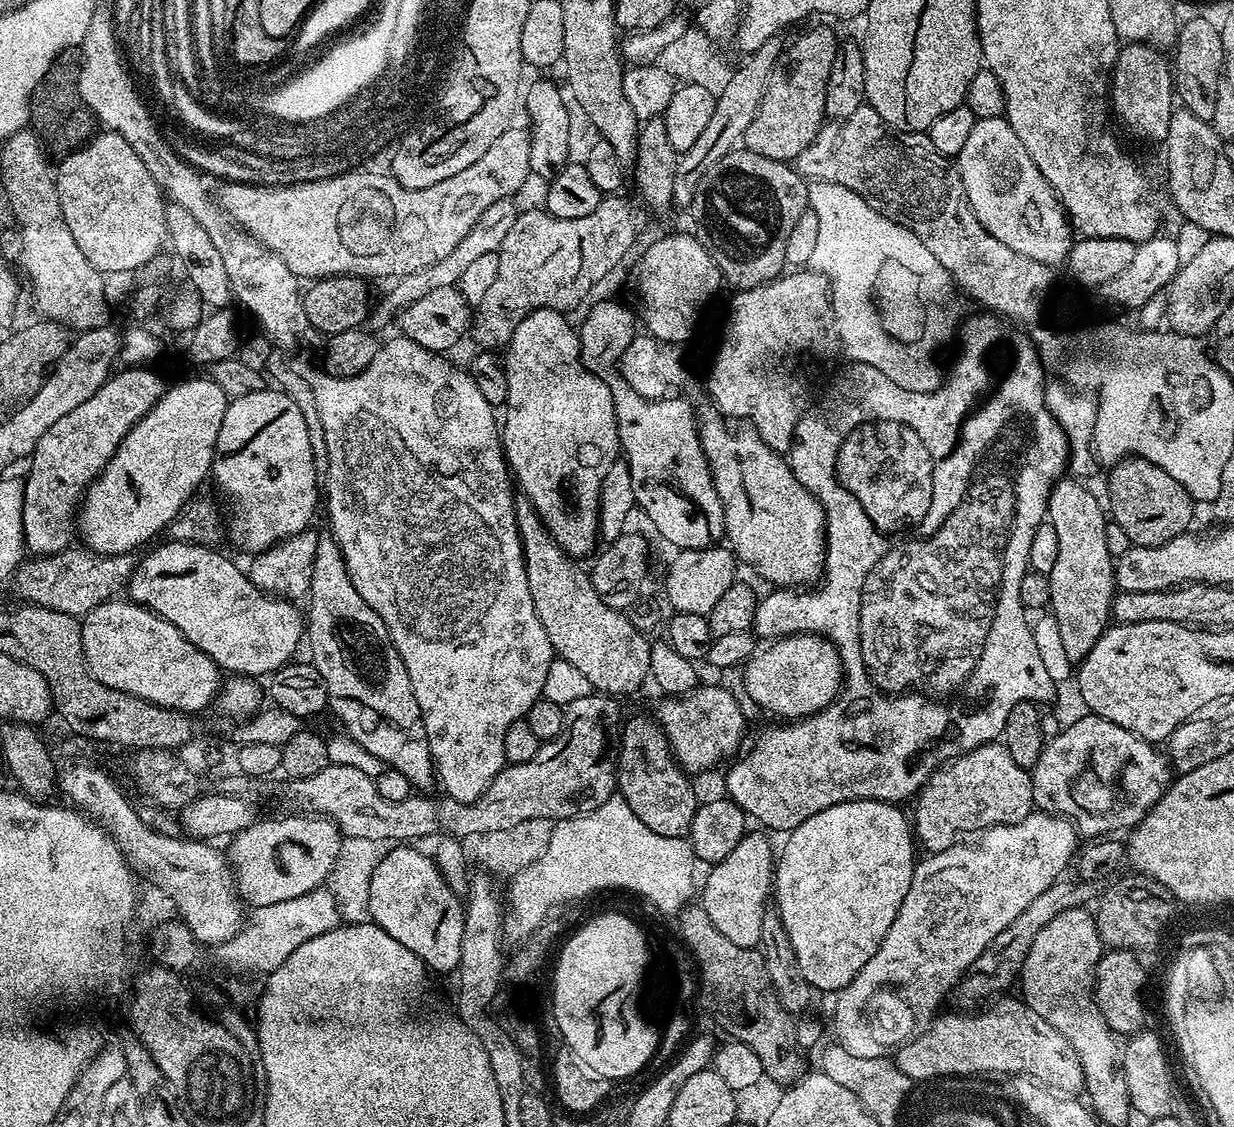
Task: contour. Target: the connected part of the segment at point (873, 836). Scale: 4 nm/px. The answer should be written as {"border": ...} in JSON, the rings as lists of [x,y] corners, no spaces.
{"border":[[[843,800],[802,822],[797,828],[787,833],[784,849],[779,849],[778,859],[774,864],[774,905],[775,911],[779,913],[782,926],[793,946],[794,958],[798,962],[798,969],[809,986],[817,993],[832,992],[839,993],[841,988],[846,988],[853,978],[870,962],[872,955],[880,949],[882,938],[886,938],[886,930],[890,922],[896,917],[896,911],[900,908],[902,898],[906,898],[906,890],[910,890],[912,881],[912,844],[914,848],[914,828],[904,817],[903,807],[887,800]]]}

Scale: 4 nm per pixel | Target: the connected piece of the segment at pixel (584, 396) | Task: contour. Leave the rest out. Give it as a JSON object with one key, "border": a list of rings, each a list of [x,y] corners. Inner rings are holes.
{"border":[[[539,308],[534,310],[522,322],[518,322],[518,330],[510,338],[506,346],[506,367],[508,369],[508,402],[502,412],[502,447],[504,449],[504,459],[507,460],[511,475],[515,483],[522,491],[523,499],[529,500],[534,506],[534,510],[540,516],[540,521],[544,523],[544,529],[548,532],[549,538],[559,546],[565,554],[572,558],[581,558],[592,547],[595,549],[600,535],[601,517],[600,517],[600,487],[602,478],[612,461],[617,459],[618,449],[620,447],[620,436],[616,433],[616,411],[612,395],[608,389],[607,383],[600,380],[591,372],[589,365],[582,359],[580,353],[580,337],[577,329],[568,321],[569,317],[563,312],[556,312],[553,308]]]}

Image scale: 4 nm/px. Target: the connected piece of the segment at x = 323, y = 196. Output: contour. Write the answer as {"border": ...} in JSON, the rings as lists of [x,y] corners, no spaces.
{"border":[[[513,126],[504,131],[502,138],[466,170],[458,170],[445,180],[434,182],[425,188],[407,188],[396,181],[391,174],[353,170],[340,172],[334,178],[315,180],[305,184],[286,184],[265,188],[254,184],[228,182],[218,196],[218,204],[225,216],[237,229],[264,244],[298,278],[323,278],[325,276],[389,276],[395,278],[414,274],[438,258],[446,258],[466,234],[494,206],[494,202],[515,197],[515,192],[530,180],[530,132],[527,127]]]}

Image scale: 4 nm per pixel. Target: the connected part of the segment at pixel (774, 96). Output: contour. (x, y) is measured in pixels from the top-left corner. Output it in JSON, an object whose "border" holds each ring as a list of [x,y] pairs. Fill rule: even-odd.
{"border":[[[808,28],[801,36],[796,36],[792,40],[792,45],[785,47],[780,53],[780,58],[777,60],[775,66],[772,68],[772,73],[768,79],[766,90],[762,94],[762,102],[758,106],[758,110],[754,114],[754,118],[750,122],[750,126],[746,129],[742,137],[742,144],[745,149],[752,151],[754,154],[763,156],[764,158],[783,160],[785,162],[795,161],[798,154],[802,154],[802,150],[806,150],[806,146],[810,146],[810,142],[814,142],[814,138],[818,134],[820,125],[825,123],[826,117],[824,114],[824,107],[826,106],[826,82],[830,78],[830,66],[834,62],[834,54],[838,47],[838,39],[828,28]]]}

